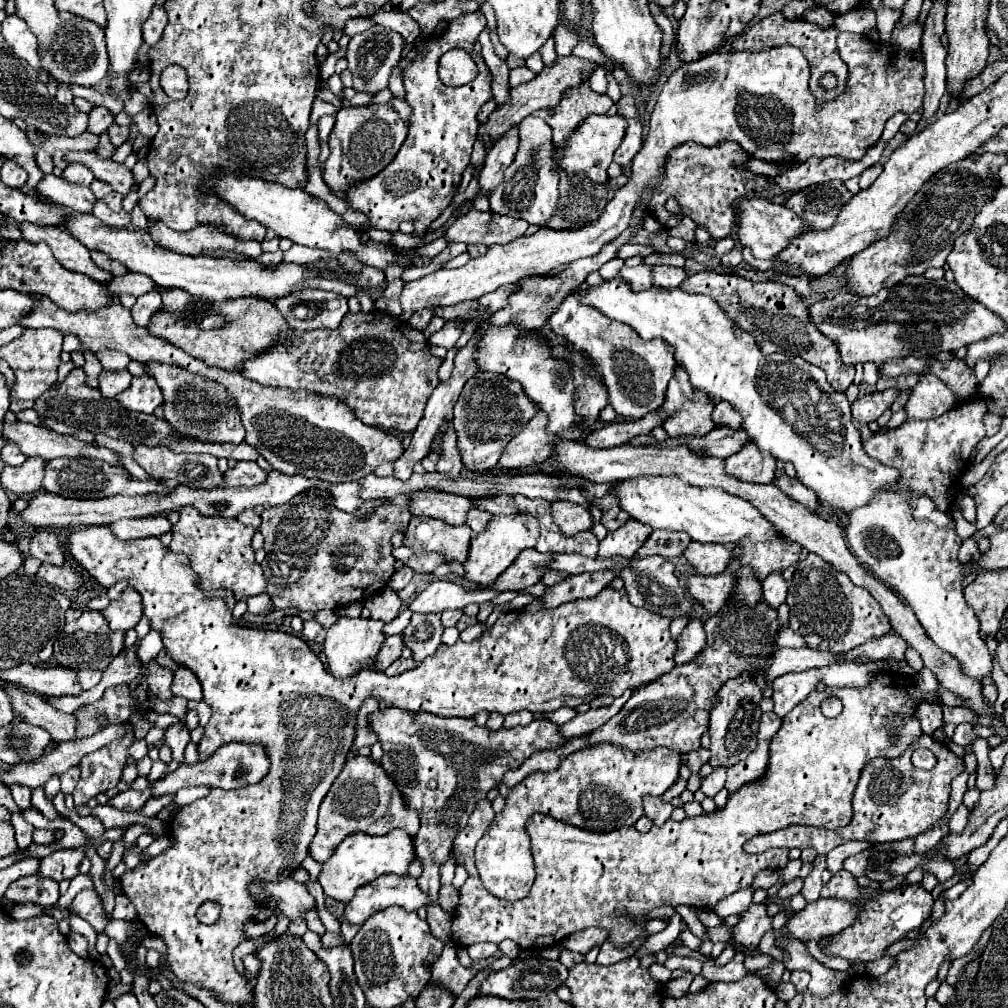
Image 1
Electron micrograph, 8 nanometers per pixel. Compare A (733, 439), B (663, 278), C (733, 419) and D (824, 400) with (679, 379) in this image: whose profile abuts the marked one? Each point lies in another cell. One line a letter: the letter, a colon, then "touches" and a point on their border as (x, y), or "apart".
A: touches (704, 434)
B: apart
C: touches (712, 416)
D: touches (691, 383)

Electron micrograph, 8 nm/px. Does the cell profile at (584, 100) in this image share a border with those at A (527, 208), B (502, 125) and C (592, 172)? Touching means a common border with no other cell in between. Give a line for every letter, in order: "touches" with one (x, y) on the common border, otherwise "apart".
A: touches (548, 125)
B: touches (561, 99)
C: touches (577, 128)

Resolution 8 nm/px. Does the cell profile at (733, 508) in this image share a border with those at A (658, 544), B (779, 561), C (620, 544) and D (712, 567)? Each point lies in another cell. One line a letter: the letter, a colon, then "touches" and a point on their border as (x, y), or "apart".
A: touches (674, 531)
B: touches (761, 541)
C: touches (642, 522)
D: touches (710, 542)

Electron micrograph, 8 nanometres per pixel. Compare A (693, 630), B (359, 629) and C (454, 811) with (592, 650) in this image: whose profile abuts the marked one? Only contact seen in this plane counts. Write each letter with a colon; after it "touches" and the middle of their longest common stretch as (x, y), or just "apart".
A: touches (674, 652)
B: touches (348, 676)
C: touches (429, 712)

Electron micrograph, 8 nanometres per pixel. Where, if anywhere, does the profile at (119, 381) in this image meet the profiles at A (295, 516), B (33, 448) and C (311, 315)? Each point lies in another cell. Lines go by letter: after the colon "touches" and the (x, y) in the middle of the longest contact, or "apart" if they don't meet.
A: apart
B: apart
C: apart

